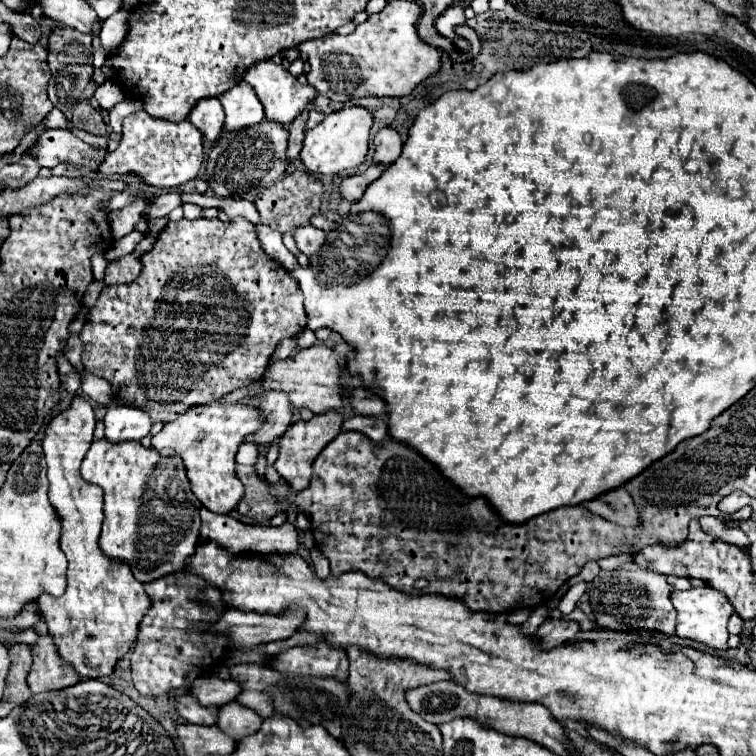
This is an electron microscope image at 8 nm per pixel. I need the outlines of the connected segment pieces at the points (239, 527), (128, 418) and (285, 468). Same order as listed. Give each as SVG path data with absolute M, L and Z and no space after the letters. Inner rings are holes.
M208 508L200 510L202 528L200 540L216 540L232 554L270 554L270 552L284 552L294 554L300 548L300 532L294 524L284 522L282 526L260 526L260 524L242 524L240 520L226 516L226 514L212 514Z
M112 400L108 404L104 424L106 438L110 442L122 442L122 440L142 440L150 432L152 420L146 410Z
M328 410L324 414L314 416L308 422L298 420L294 424L290 424L284 438L280 440L280 456L278 456L276 464L274 464L276 470L280 472L280 476L290 484L290 488L302 490L304 486L308 486L310 476L312 476L312 462L322 452L322 448L342 432L342 422L344 422L344 416L340 412Z

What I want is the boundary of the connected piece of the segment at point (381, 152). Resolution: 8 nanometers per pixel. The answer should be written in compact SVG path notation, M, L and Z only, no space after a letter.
M386 126L382 128L376 138L374 138L374 146L376 146L376 154L374 154L374 162L378 164L392 164L400 154L402 154L402 138L400 134Z

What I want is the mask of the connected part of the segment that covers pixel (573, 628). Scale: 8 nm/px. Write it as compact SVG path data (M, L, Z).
M548 618L538 630L538 638L542 638L544 642L544 648L554 648L554 646L560 646L560 644L566 644L570 642L576 634L580 632L580 624L576 620L554 620L554 618Z

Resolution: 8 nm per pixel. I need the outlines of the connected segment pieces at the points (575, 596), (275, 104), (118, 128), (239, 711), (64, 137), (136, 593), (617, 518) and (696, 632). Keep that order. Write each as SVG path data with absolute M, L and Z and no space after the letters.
M580 582L571 586L568 592L561 598L559 610L562 612L563 616L567 616L570 614L577 602L579 601L580 597L589 590L589 583Z
M272 60L258 62L256 66L248 68L248 74L244 76L244 80L256 90L258 100L260 100L262 106L264 106L266 120L278 122L278 124L282 124L282 126L292 124L294 118L298 118L298 116L316 100L316 96L318 96L318 92L316 92L314 86L296 82L296 78L290 76L290 72L288 72L284 66L278 66L278 64L274 64Z
M122 100L118 102L112 110L110 110L110 128L120 134L122 132L122 120L126 116L130 116L132 112L142 110L142 102L140 100Z
M228 702L218 708L218 720L216 726L230 738L240 740L248 734L254 734L260 728L262 718L248 706L242 706L238 702Z
M48 128L42 132L38 142L30 150L26 150L26 156L32 156L40 166L48 168L58 166L60 162L68 162L72 166L98 170L100 162L106 158L106 150L88 146L70 130Z
M76 394L70 406L50 420L42 440L50 478L48 496L62 518L60 548L68 558L68 584L62 596L53 598L44 593L38 603L60 656L76 668L80 678L112 674L116 662L136 640L138 624L148 606L152 606L150 596L144 592L144 584L134 578L128 562L108 558L98 546L104 520L102 490L80 476L80 462L94 440L94 426L96 418L90 402Z
M624 488L608 490L592 500L586 500L584 506L588 506L588 510L592 510L594 514L608 518L610 522L616 522L622 526L636 526L640 518L630 494Z
M704 584L698 588L690 588L690 590L672 590L672 604L678 612L678 624L676 624L676 634L682 638L694 638L700 642L706 642L712 648L726 648L726 640L728 640L728 618L734 612L732 604L728 602L726 594Z

